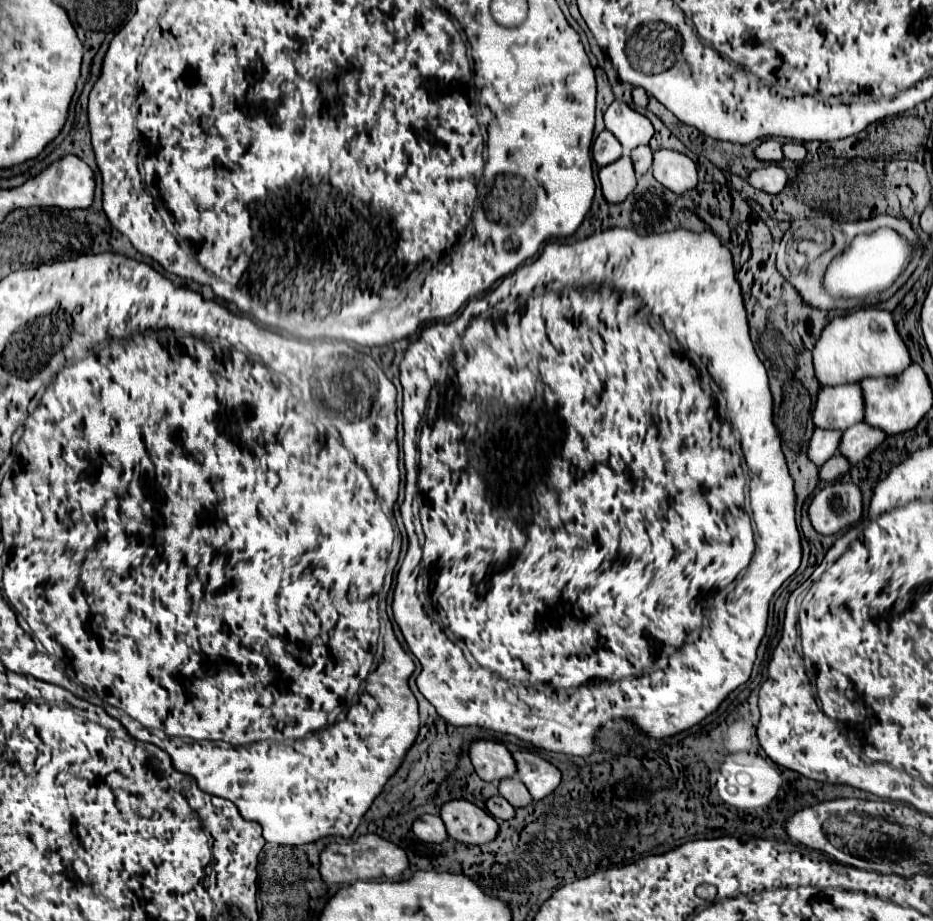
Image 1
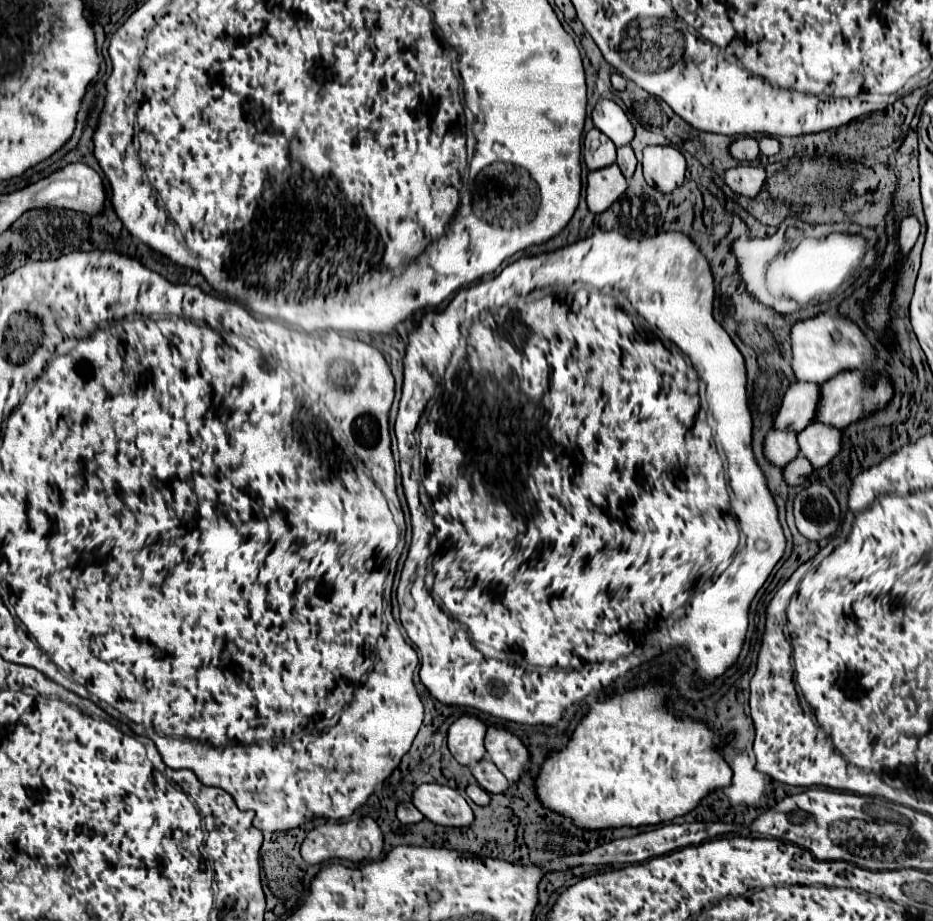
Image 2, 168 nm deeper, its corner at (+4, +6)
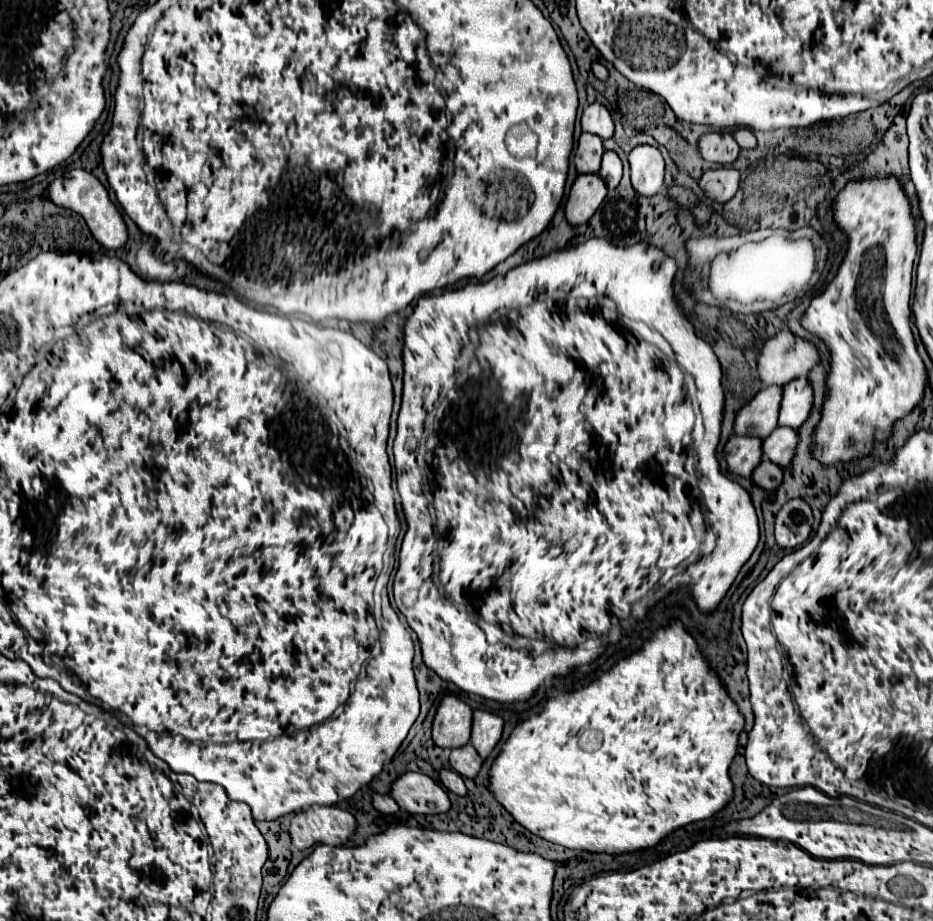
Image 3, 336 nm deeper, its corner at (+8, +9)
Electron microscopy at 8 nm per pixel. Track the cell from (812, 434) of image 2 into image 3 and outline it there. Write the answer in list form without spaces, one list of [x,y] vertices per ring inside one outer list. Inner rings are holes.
[[[783,426],[773,430],[773,434],[763,440],[765,456],[771,462],[779,464],[779,466],[789,466],[791,464],[791,460],[797,454],[797,446],[799,446],[799,434],[797,434],[797,430],[783,428]]]

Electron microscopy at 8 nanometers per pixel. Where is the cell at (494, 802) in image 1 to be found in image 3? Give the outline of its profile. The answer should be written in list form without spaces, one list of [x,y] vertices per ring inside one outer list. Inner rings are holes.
[[[441,770],[441,772],[439,772],[439,778],[441,778],[441,782],[443,782],[451,792],[455,792],[455,794],[459,794],[459,796],[465,796],[465,794],[467,794],[467,786],[465,786],[463,778],[461,778],[457,772],[453,772],[453,770]]]

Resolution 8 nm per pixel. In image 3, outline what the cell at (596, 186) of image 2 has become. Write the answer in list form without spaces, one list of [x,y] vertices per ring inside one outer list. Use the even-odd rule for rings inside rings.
[[[579,174],[565,206],[567,220],[573,226],[589,222],[605,200],[607,192],[607,182],[599,174]]]

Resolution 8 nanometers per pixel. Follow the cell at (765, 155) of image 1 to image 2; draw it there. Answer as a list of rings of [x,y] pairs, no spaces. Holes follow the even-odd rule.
[[[741,137],[729,145],[729,155],[737,161],[755,161],[759,157],[759,143],[755,137]]]

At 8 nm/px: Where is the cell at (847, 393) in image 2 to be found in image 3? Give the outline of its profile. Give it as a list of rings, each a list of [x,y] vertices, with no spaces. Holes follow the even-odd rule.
[[[797,378],[783,386],[785,398],[781,404],[779,426],[789,426],[799,430],[811,416],[813,410],[813,386],[807,378]]]

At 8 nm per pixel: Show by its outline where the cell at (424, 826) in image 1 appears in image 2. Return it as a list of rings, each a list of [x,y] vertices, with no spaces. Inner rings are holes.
[[[399,803],[399,805],[397,805],[397,819],[407,825],[407,823],[417,823],[417,821],[421,821],[423,815],[421,815],[411,803]]]

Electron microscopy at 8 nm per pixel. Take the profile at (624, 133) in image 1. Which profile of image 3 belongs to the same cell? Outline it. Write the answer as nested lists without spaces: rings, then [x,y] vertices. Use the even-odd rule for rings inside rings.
[[[593,102],[583,110],[581,128],[585,132],[593,132],[593,134],[601,136],[603,140],[613,138],[613,134],[615,134],[615,124],[613,124],[611,112],[599,102]]]

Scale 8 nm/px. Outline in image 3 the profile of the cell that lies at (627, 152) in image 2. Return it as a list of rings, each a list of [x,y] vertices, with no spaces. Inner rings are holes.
[[[607,150],[599,174],[605,178],[609,190],[613,190],[613,188],[621,182],[621,176],[623,176],[623,162],[621,162],[621,158],[619,158],[613,150]]]

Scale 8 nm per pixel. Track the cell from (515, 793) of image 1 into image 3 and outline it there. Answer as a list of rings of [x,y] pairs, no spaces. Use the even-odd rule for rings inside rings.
[[[463,746],[457,750],[451,750],[449,756],[449,764],[455,772],[459,772],[463,778],[477,778],[477,774],[481,772],[483,760],[477,754],[477,750],[473,750],[473,746]]]

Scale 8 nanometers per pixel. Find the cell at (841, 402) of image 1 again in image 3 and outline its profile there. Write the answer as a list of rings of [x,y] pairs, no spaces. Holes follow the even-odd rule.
[[[781,386],[763,388],[747,406],[743,406],[743,410],[739,410],[735,420],[735,434],[767,438],[777,428],[781,400]]]

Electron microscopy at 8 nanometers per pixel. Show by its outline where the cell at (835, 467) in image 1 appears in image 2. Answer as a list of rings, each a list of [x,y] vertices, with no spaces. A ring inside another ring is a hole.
[[[795,457],[789,465],[783,467],[783,477],[789,487],[799,487],[799,485],[807,483],[811,471],[813,471],[813,467],[809,465],[809,461],[805,457]]]

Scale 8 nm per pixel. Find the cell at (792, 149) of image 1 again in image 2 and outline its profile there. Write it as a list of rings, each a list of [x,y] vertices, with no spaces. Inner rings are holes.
[[[761,137],[759,139],[759,151],[761,151],[761,155],[769,157],[769,155],[779,153],[779,149],[781,149],[781,145],[779,145],[777,139],[773,139],[773,137]]]

